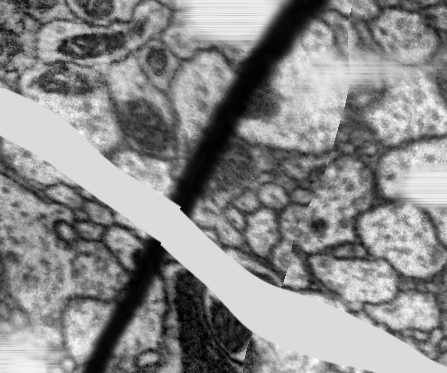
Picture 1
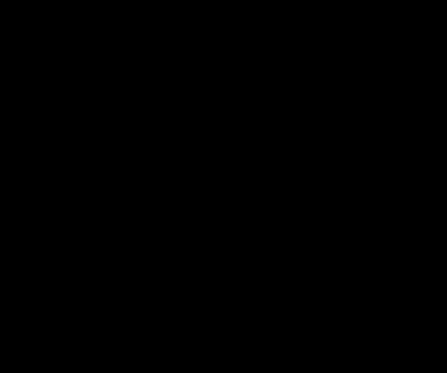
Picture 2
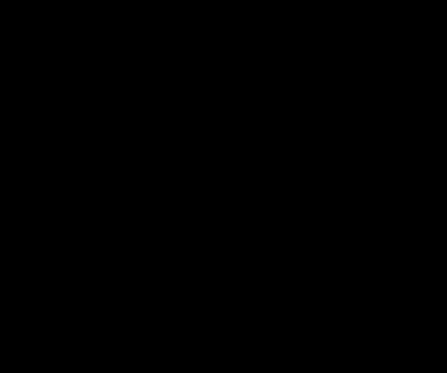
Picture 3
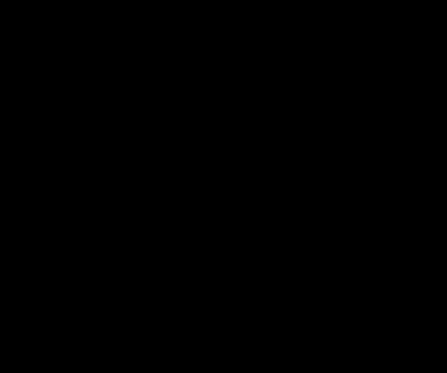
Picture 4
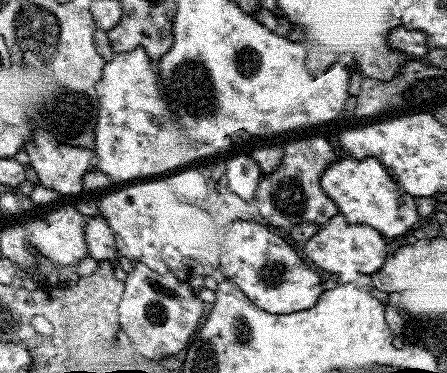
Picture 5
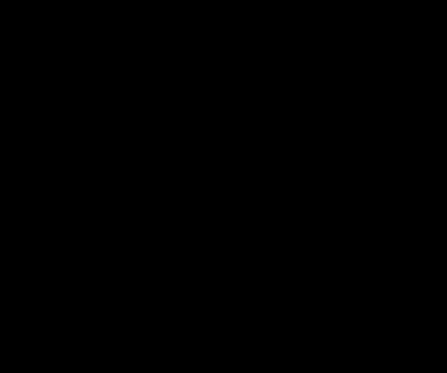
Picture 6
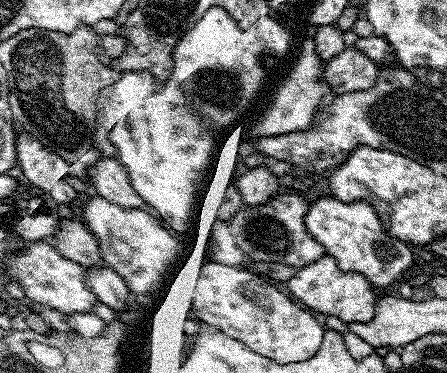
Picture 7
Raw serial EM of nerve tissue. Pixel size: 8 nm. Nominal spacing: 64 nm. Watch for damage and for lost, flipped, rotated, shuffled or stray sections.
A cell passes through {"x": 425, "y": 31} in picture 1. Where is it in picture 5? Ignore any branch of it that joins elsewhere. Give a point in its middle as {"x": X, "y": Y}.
{"x": 375, "y": 61}

